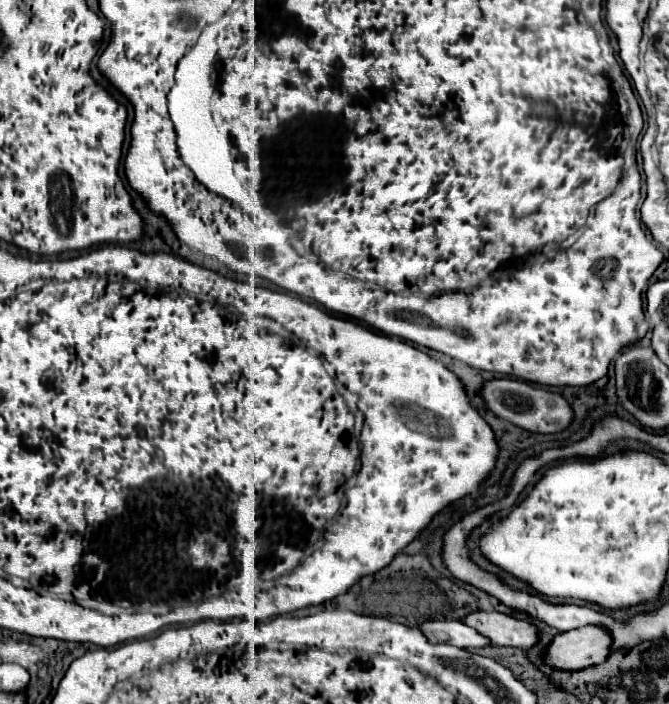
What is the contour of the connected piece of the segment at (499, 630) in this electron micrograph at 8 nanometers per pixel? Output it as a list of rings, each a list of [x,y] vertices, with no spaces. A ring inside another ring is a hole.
[[[474,611],[460,619],[468,627],[476,629],[484,635],[492,645],[506,645],[506,647],[532,647],[536,643],[538,629],[516,617],[498,613],[498,611]]]

